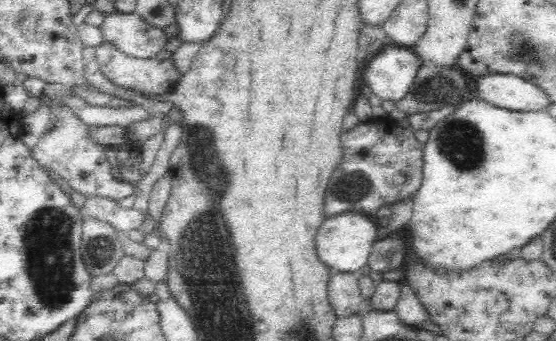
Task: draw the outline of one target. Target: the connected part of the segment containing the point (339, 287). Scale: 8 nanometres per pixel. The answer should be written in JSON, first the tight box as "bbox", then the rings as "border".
{"bbox":[326,271,363,317],"border":[[[331,271],[326,289],[330,310],[337,317],[348,317],[357,314],[358,306],[363,300],[360,295],[358,273]]]}

